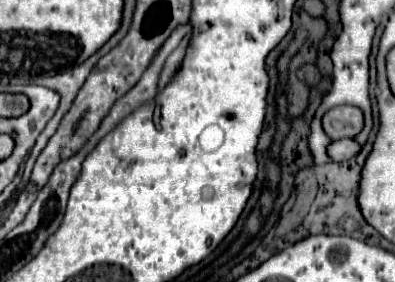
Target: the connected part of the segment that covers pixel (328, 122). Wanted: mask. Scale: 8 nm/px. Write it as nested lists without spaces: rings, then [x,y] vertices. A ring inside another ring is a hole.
[[[352,105],[334,107],[324,115],[322,125],[332,139],[354,139],[364,129],[364,113]]]

